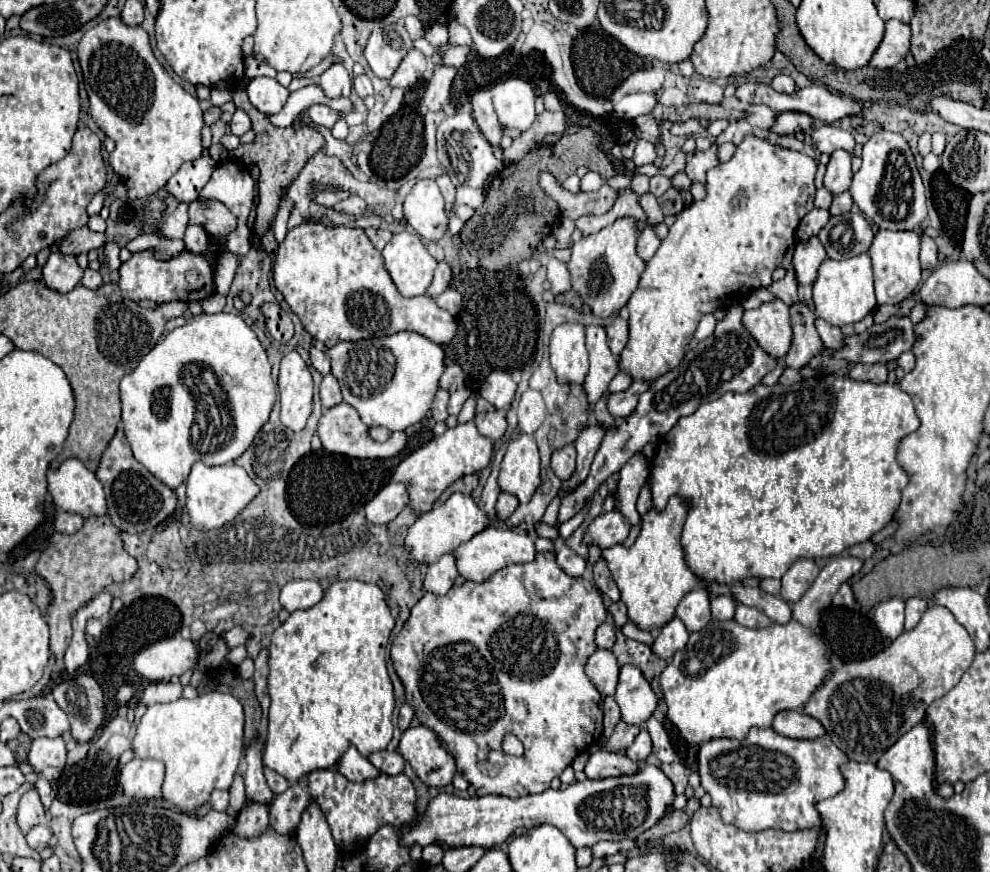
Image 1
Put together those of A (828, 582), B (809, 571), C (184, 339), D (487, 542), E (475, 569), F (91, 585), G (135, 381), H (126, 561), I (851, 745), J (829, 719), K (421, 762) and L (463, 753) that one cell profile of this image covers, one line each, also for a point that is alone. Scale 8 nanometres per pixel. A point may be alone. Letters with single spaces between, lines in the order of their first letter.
A
B
C G
D E
F H
I J
K
L

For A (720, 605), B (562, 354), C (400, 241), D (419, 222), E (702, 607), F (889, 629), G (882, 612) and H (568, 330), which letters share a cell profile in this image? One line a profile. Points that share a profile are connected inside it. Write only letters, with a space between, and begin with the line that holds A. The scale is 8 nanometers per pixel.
A
B H
C
D
E
F G

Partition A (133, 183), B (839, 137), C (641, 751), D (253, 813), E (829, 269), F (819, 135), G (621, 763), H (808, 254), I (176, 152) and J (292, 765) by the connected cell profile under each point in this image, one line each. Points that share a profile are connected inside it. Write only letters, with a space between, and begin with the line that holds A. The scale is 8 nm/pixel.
A I
B F
C
D
E
G
H
J

